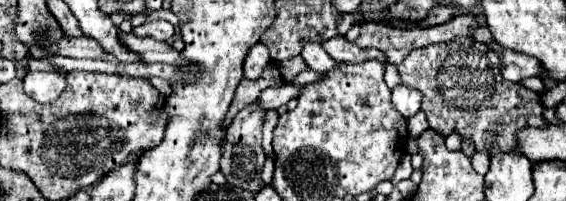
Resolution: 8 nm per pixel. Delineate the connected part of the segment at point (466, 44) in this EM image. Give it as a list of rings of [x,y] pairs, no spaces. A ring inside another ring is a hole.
[[[456,37],[448,43],[414,49],[396,69],[402,85],[422,93],[422,111],[430,127],[442,137],[458,133],[462,139],[472,139],[480,153],[518,151],[518,131],[550,125],[542,115],[544,105],[540,103],[540,93],[526,89],[522,83],[504,81],[500,75],[500,55],[472,37]]]

